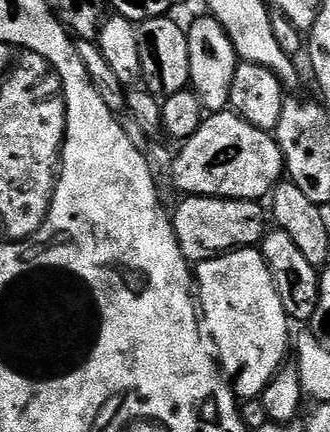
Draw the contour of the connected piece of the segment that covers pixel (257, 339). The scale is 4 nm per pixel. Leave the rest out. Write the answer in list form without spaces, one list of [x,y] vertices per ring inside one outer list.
[[[257,247],[235,248],[233,252],[224,252],[197,265],[196,294],[200,296],[198,304],[205,331],[207,328],[210,334],[209,343],[216,353],[223,377],[233,387],[235,397],[239,401],[261,397],[262,388],[268,386],[278,369],[287,363],[286,351],[292,348],[292,321],[280,302],[280,294],[276,294],[272,274],[261,251]]]

